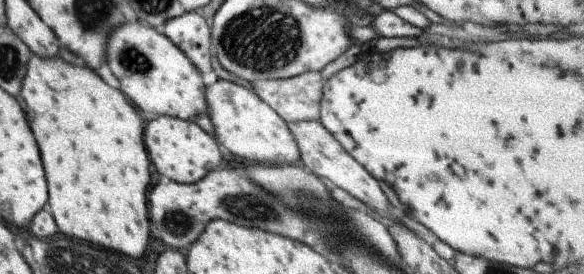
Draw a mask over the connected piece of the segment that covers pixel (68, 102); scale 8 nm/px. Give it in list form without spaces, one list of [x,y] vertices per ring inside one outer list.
[[[34,53],[25,65],[18,97],[24,101],[26,121],[40,149],[48,183],[48,207],[58,229],[68,237],[124,253],[126,257],[140,257],[148,243],[146,189],[150,181],[150,161],[142,141],[143,122],[135,107],[126,103],[118,89],[104,85],[92,69],[70,65],[56,56],[42,59]]]

